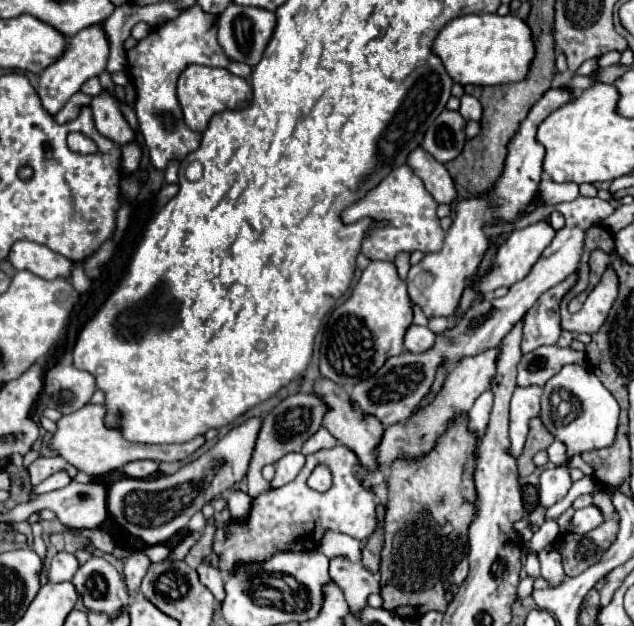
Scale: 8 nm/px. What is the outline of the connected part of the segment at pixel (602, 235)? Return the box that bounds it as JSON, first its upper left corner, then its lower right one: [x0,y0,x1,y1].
[585,226,613,254]

